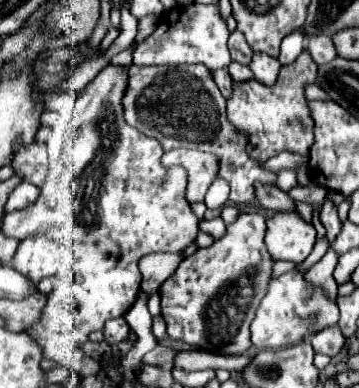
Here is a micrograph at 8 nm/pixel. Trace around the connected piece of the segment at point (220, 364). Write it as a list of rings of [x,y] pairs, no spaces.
[[[190,347],[188,351],[180,351],[174,357],[174,369],[182,371],[202,371],[202,369],[226,369],[226,371],[242,371],[246,365],[250,365],[250,357],[238,355],[238,357],[228,357],[228,355],[214,355],[210,351]]]

